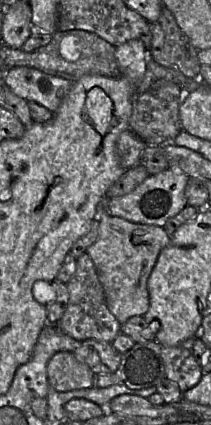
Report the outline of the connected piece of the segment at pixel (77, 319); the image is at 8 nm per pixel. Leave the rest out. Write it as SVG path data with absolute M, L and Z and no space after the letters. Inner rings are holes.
M87 253L76 259L76 270L68 281L69 301L56 326L70 337L83 342L94 339L111 343L121 332L121 324L107 307L103 287L99 281L93 261Z

